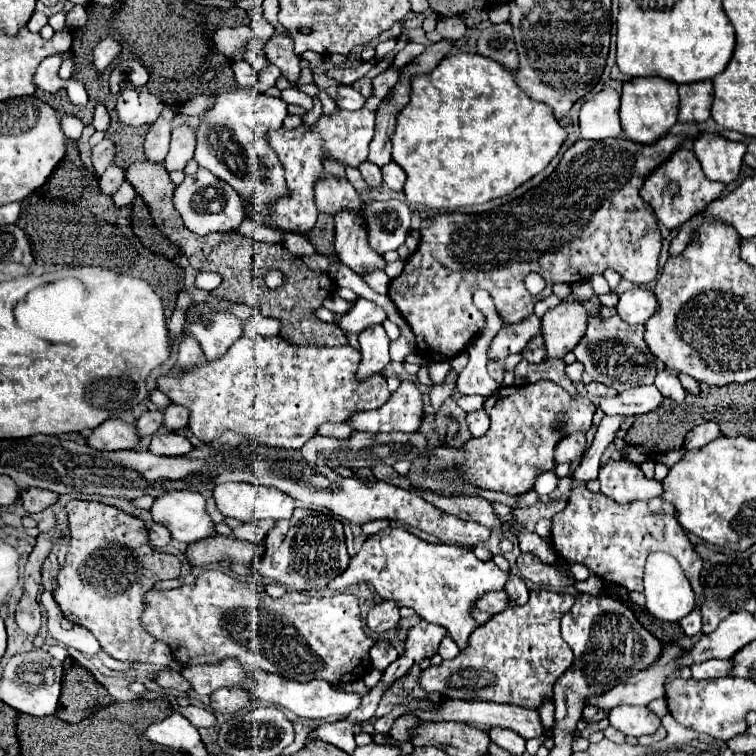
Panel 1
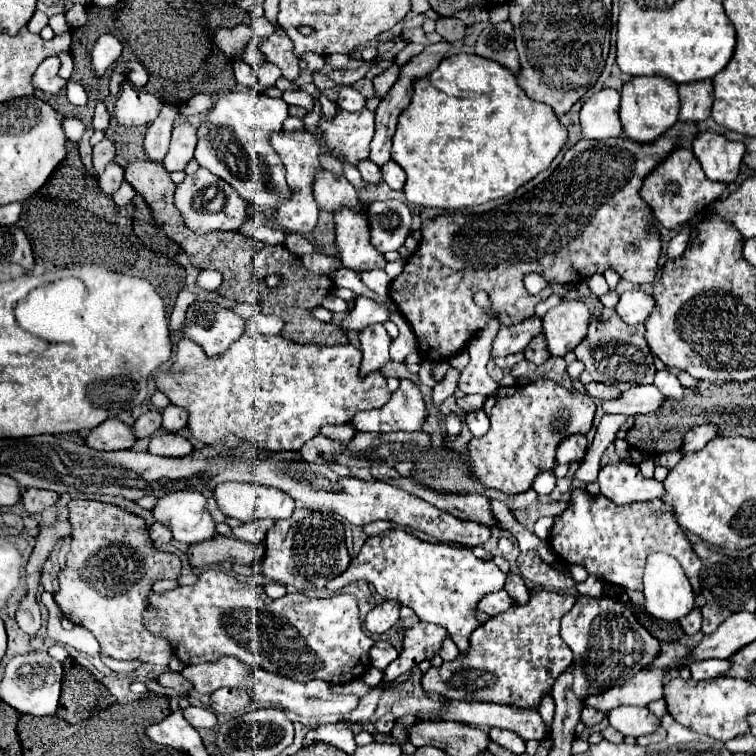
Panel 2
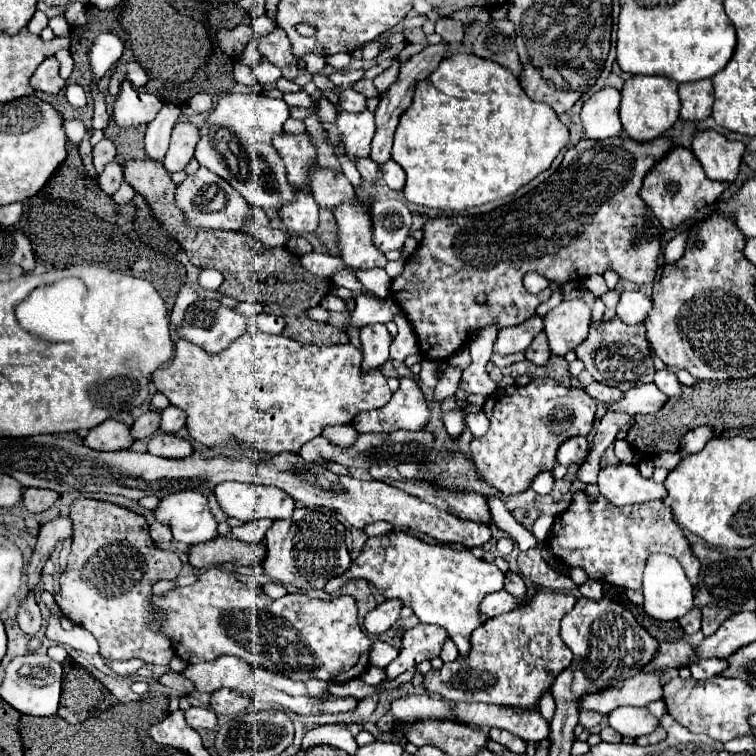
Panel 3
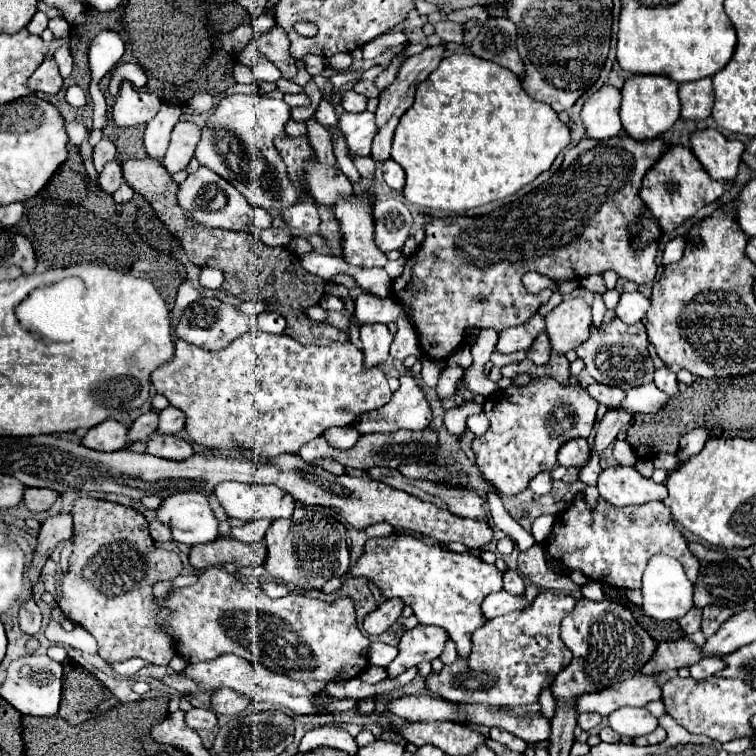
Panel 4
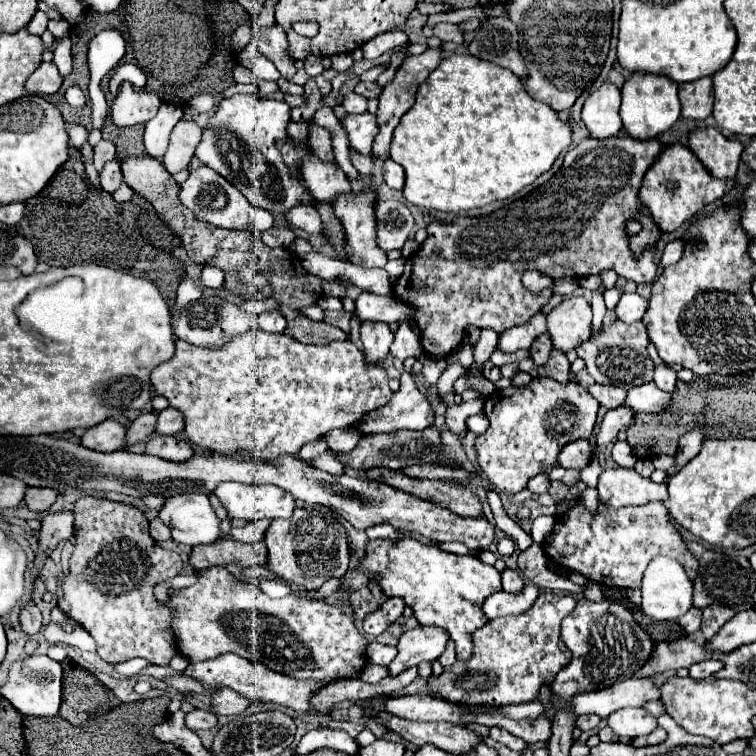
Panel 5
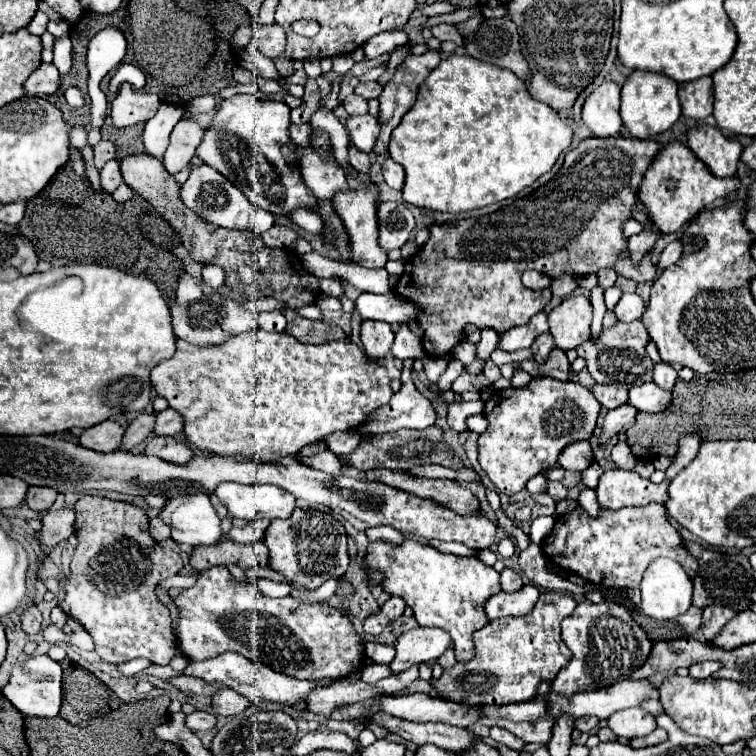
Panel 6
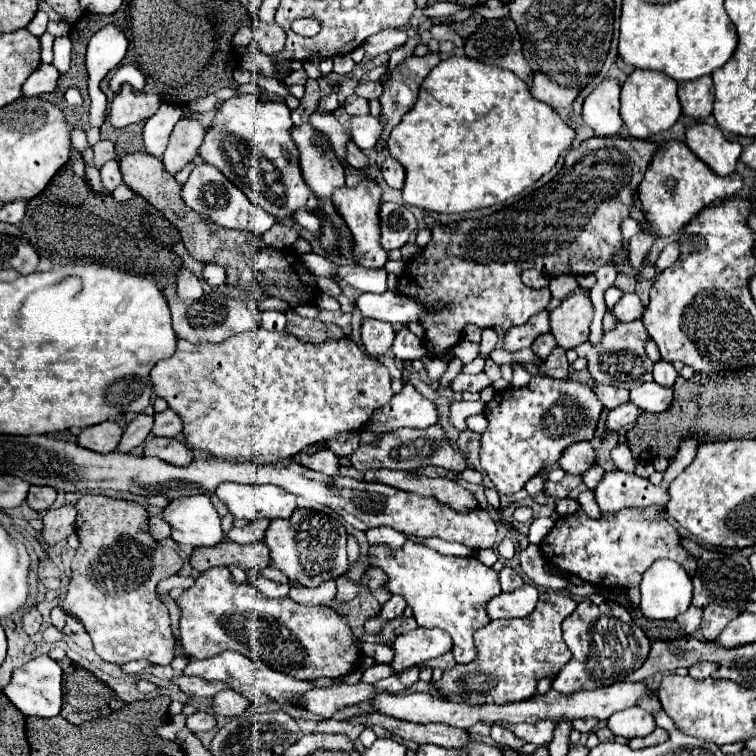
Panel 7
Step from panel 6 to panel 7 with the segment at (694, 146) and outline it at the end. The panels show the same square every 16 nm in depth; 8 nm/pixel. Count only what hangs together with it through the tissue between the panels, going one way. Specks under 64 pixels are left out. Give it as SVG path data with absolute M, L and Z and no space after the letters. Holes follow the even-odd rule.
M698 122L686 128L688 148L708 164L716 174L726 176L736 170L736 160L742 152L738 142L728 142L718 126Z

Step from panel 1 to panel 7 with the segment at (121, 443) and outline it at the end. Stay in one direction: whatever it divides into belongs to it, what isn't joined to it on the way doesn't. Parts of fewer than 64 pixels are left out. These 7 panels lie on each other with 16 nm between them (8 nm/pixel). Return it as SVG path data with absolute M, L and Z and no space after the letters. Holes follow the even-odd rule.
M106 420L102 424L82 428L80 434L76 436L76 444L92 452L108 454L108 452L114 452L114 448L120 442L120 436L122 436L122 428L116 422Z

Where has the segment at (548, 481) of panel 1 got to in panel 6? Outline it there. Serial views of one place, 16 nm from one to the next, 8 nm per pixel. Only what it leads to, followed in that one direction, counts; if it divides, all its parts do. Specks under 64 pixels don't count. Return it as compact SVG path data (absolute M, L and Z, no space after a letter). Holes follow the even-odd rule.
M538 474L538 476L534 476L534 478L526 484L526 490L528 490L532 495L546 492L546 482L548 482L548 480L546 480L542 474Z

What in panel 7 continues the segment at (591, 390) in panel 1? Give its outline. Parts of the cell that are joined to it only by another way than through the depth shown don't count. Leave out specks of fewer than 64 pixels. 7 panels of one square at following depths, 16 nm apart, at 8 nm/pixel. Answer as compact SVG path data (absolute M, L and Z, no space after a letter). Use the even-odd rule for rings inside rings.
M596 386L596 396L606 408L616 408L624 402L628 402L630 392L626 388L616 388L616 386Z

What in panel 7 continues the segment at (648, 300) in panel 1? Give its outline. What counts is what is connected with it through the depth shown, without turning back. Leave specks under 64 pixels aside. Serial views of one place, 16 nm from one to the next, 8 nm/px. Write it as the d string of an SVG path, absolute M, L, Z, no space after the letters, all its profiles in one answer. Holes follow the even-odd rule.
M624 294L612 308L612 312L620 322L632 322L642 316L642 302L636 294Z

